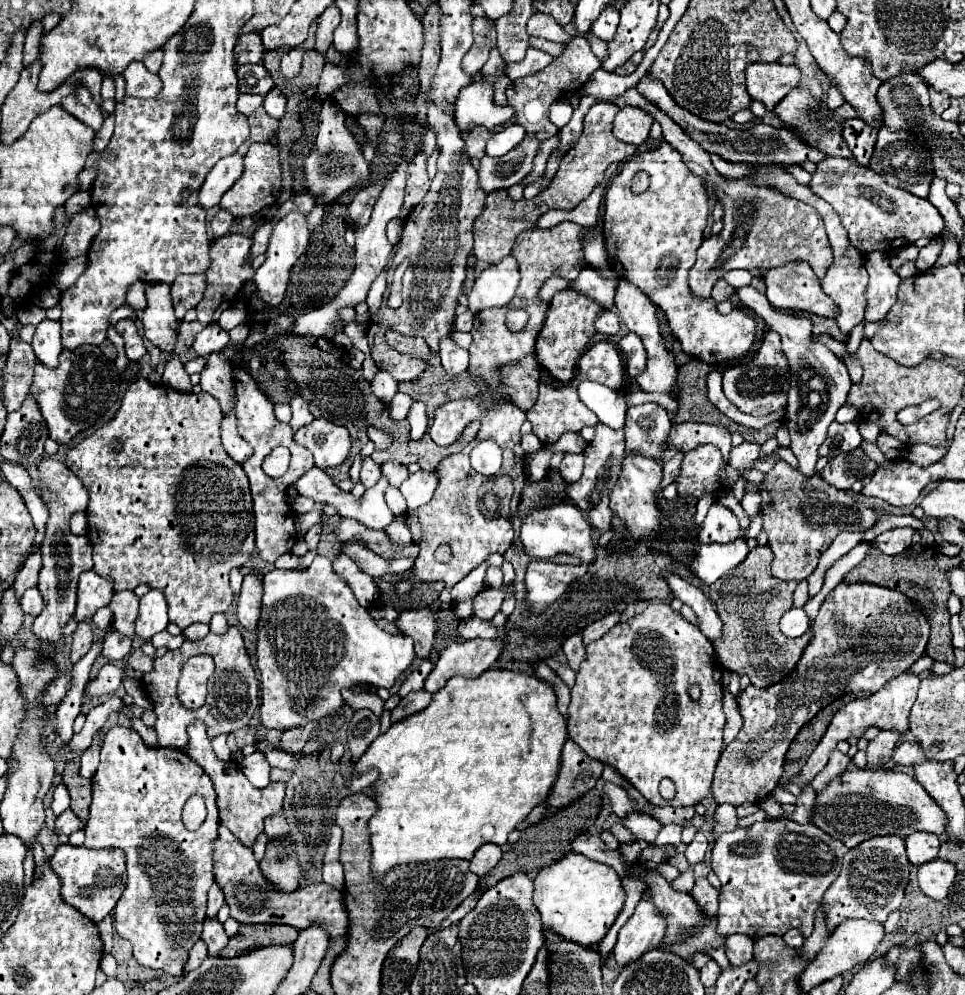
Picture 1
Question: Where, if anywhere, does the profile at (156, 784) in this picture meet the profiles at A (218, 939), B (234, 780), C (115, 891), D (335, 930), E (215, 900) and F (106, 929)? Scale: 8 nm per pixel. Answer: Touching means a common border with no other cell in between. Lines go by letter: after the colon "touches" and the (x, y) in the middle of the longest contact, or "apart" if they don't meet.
A: touches (202, 928)
B: touches (210, 780)
C: touches (125, 867)
D: touches (211, 854)
E: touches (207, 900)
F: touches (113, 923)

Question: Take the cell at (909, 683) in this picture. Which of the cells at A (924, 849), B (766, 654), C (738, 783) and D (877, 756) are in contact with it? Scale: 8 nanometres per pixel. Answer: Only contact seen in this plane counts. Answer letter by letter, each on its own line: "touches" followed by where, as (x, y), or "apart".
A: apart
B: apart
C: touches (889, 682)
D: touches (890, 731)

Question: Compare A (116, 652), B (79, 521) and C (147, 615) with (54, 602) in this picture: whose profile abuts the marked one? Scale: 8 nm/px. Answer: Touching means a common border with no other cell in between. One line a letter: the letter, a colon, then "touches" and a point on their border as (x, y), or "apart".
A: apart
B: touches (71, 528)
C: apart

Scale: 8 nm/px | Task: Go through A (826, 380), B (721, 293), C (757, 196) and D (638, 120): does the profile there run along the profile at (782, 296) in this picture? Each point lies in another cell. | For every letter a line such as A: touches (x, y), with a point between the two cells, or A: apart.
A: touches (770, 302)
B: apart
C: touches (791, 262)
D: apart

